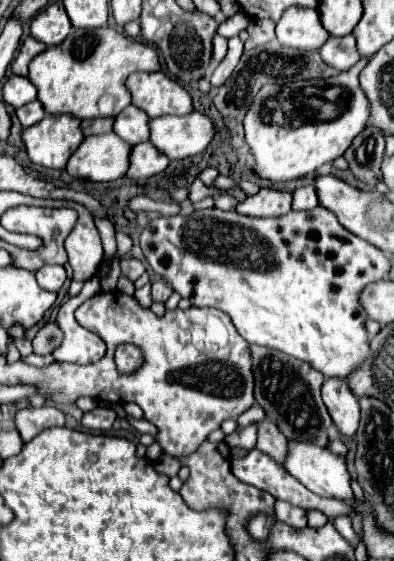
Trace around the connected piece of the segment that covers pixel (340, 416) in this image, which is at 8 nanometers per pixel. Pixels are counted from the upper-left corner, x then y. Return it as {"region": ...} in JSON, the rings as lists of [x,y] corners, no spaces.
{"region":[[[326,378],[322,384],[322,400],[340,434],[352,438],[356,424],[360,422],[358,398],[352,394],[348,384],[340,378]]]}

